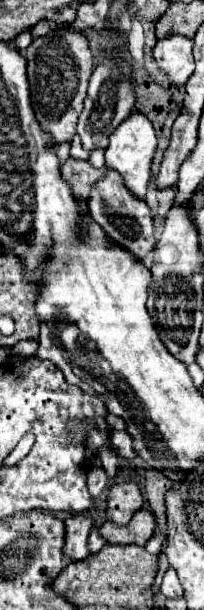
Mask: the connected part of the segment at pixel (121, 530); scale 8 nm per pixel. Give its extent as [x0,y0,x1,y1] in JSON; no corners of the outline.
[100,510,156,546]

